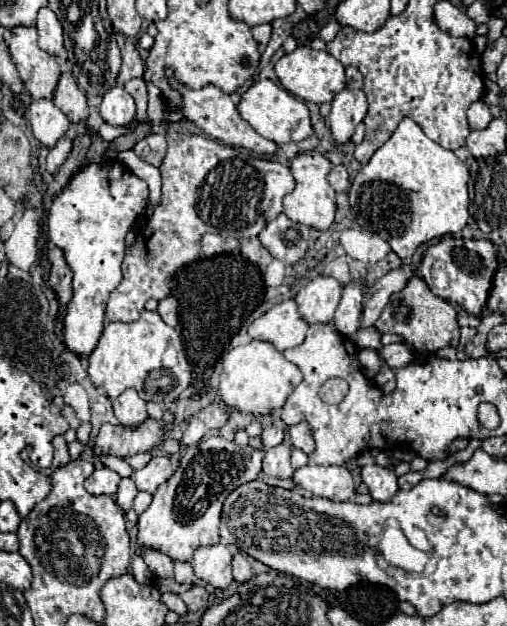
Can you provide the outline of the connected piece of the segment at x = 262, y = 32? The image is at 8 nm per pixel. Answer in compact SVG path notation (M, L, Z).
M258 24L258 26L252 28L252 36L254 36L254 40L260 42L260 44L268 44L268 40L270 40L270 32L272 32L270 24Z

